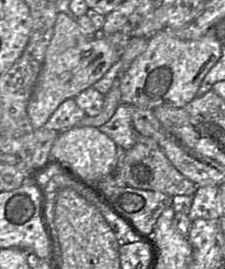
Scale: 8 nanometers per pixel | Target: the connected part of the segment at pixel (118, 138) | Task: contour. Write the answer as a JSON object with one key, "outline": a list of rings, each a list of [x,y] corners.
{"outline":[[[120,104],[111,119],[99,127],[101,132],[124,150],[130,149],[136,143],[137,131],[133,126],[135,108],[129,104]]]}

